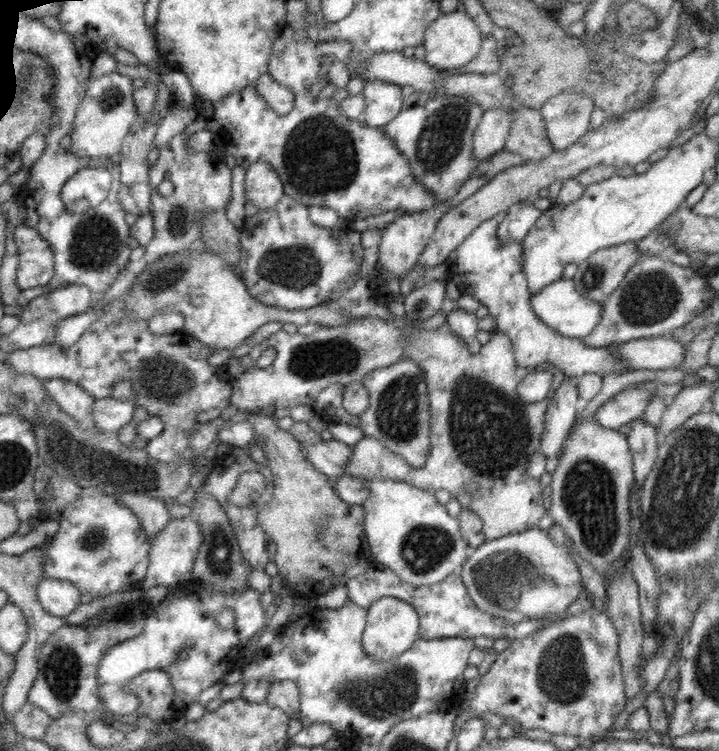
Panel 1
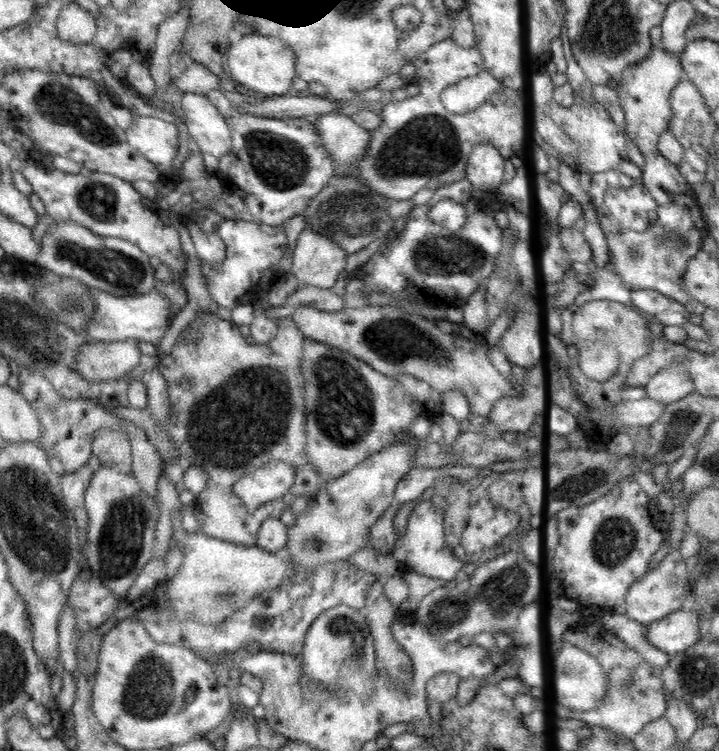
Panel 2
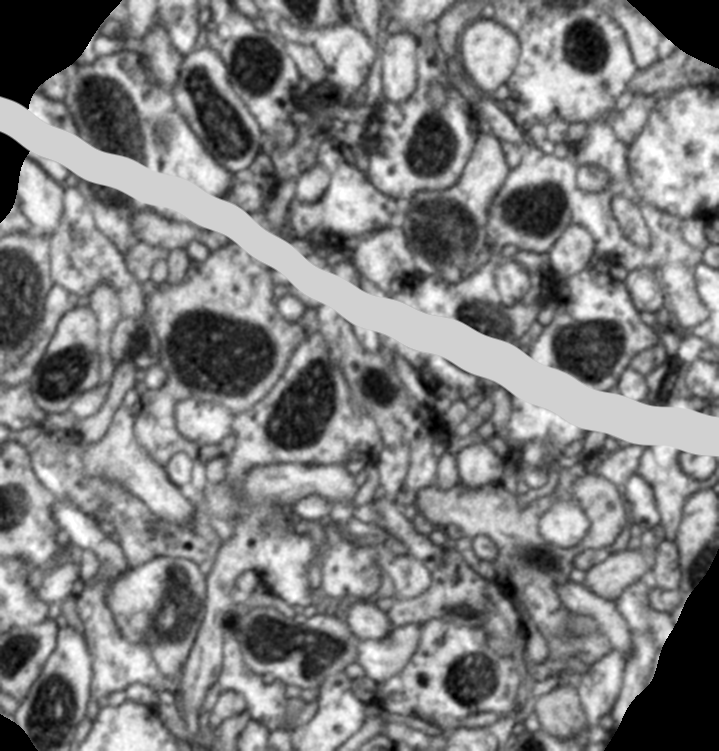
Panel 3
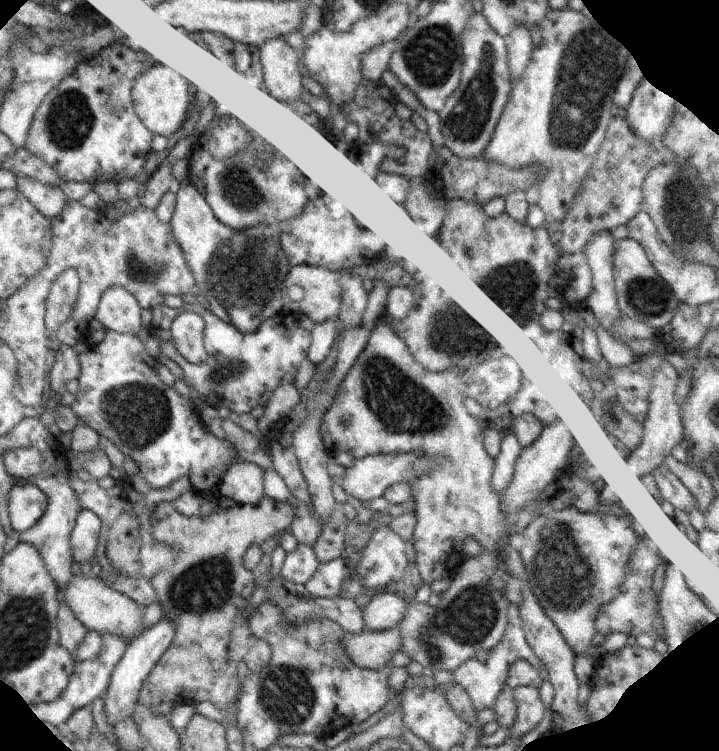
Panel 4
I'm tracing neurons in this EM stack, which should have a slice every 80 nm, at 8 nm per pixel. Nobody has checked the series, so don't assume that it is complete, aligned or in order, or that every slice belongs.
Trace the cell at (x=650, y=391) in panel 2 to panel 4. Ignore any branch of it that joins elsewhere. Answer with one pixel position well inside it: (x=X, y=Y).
(x=100, y=609)

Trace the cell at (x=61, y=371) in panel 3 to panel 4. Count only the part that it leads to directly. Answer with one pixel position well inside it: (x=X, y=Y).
(x=642, y=293)

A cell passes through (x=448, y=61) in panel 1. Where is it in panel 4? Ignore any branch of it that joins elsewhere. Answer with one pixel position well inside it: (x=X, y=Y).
(x=161, y=96)

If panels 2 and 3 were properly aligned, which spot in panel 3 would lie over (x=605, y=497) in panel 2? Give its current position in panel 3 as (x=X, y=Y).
(x=482, y=637)

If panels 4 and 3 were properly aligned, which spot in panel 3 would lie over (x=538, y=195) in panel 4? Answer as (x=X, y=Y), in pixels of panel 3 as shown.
(x=157, y=253)

